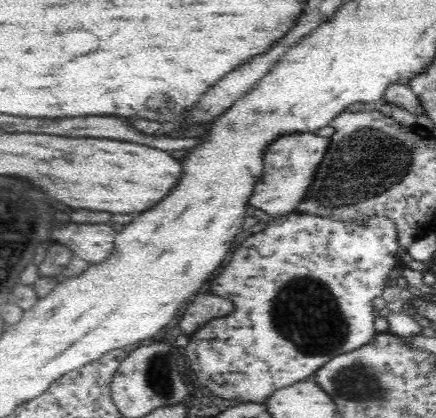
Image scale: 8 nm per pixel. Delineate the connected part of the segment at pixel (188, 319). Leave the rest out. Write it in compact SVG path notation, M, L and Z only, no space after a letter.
M195 295L179 322L181 333L189 336L209 320L219 319L233 310L233 302L224 297Z

